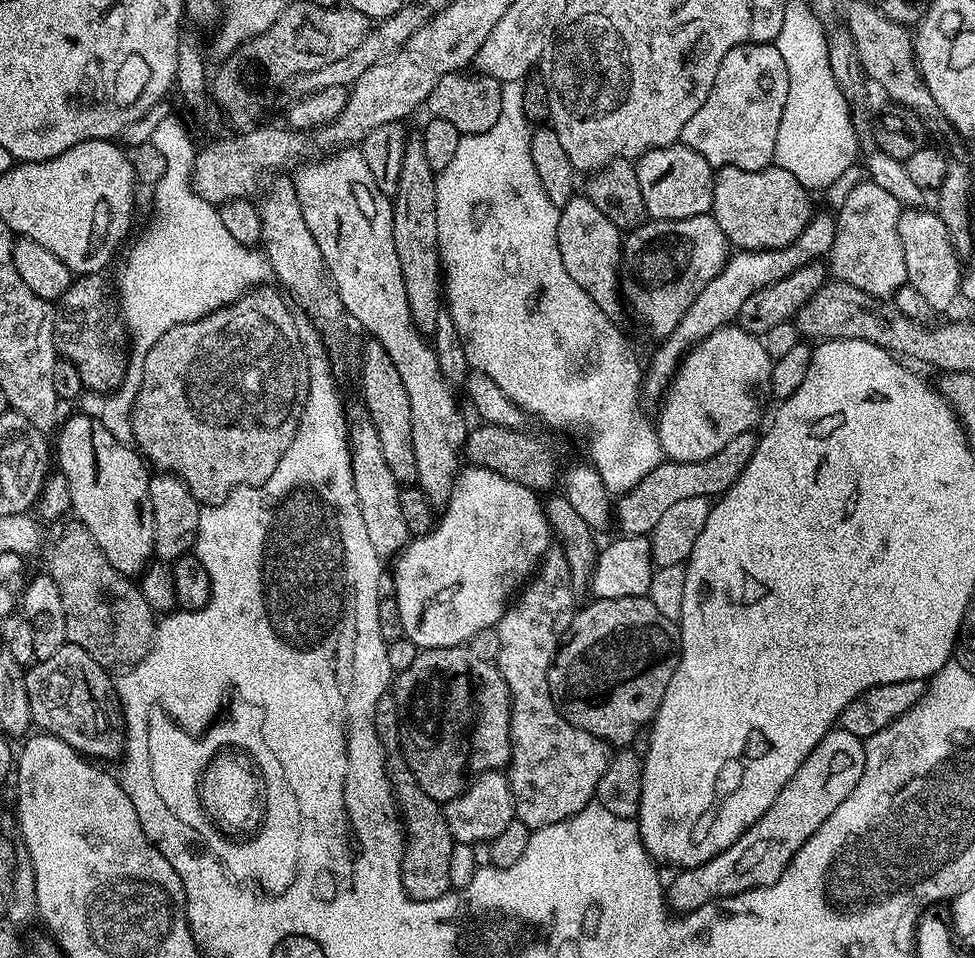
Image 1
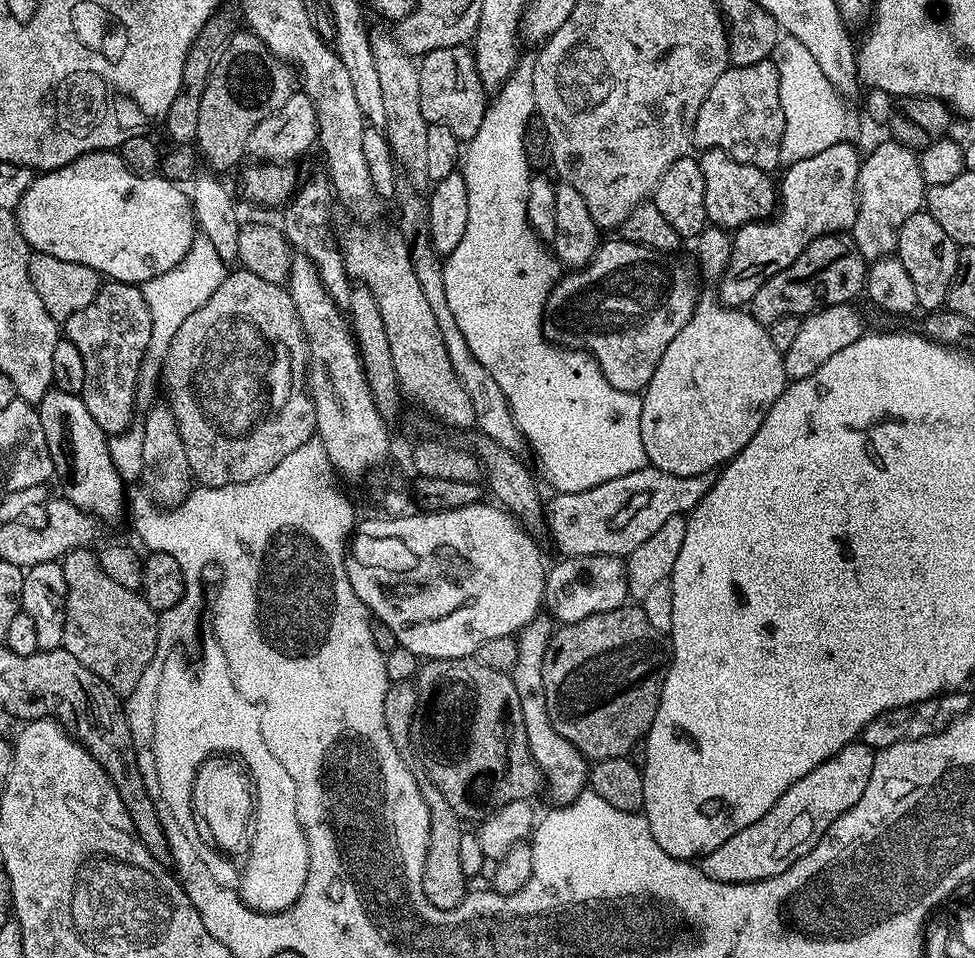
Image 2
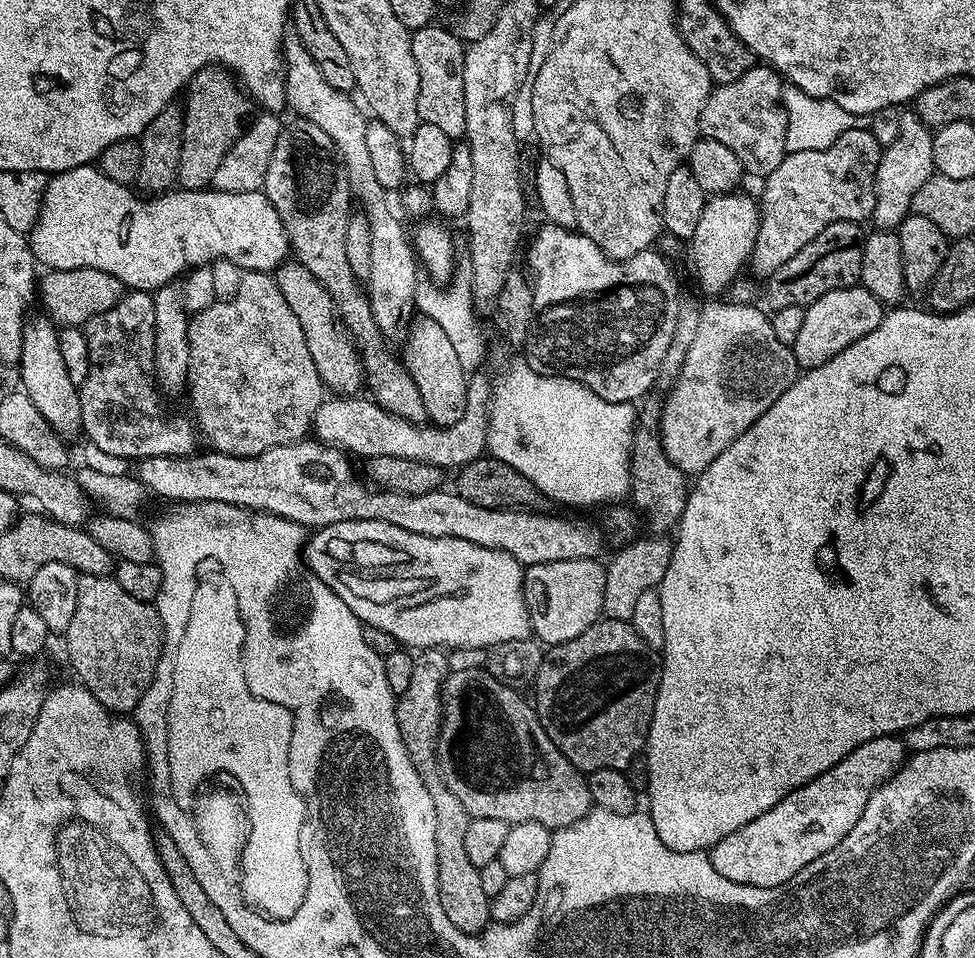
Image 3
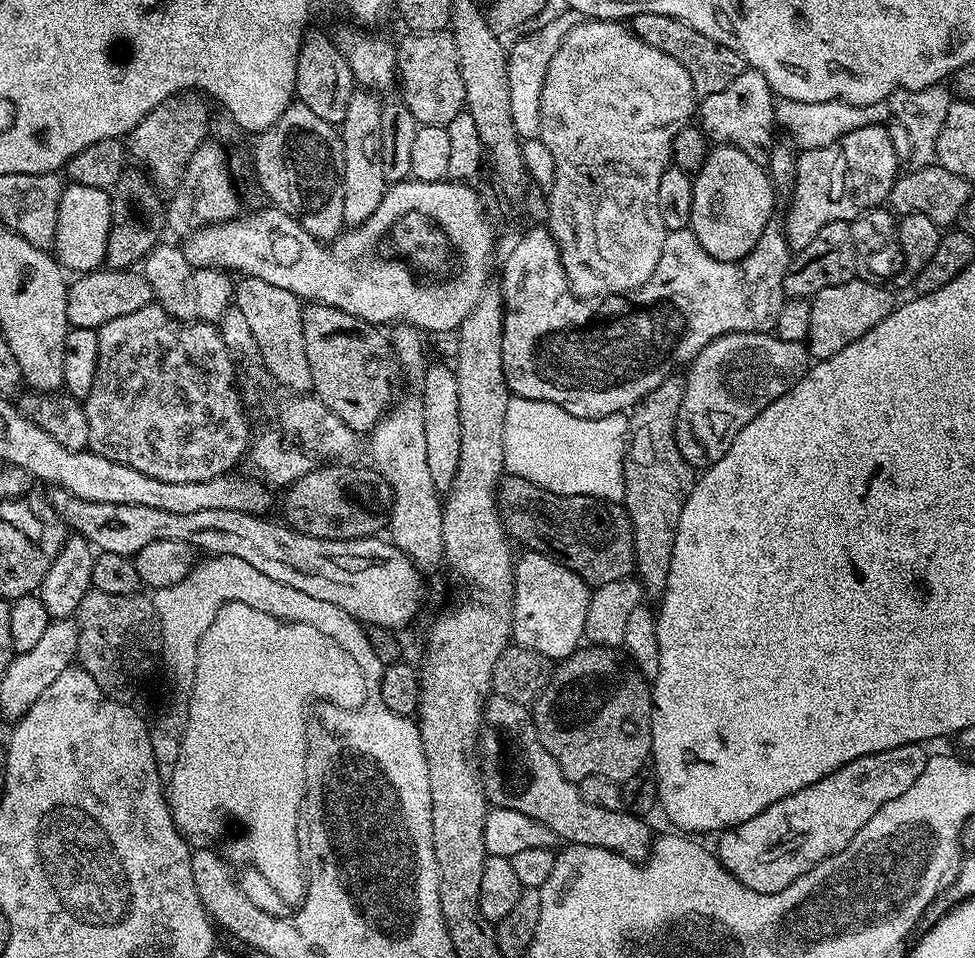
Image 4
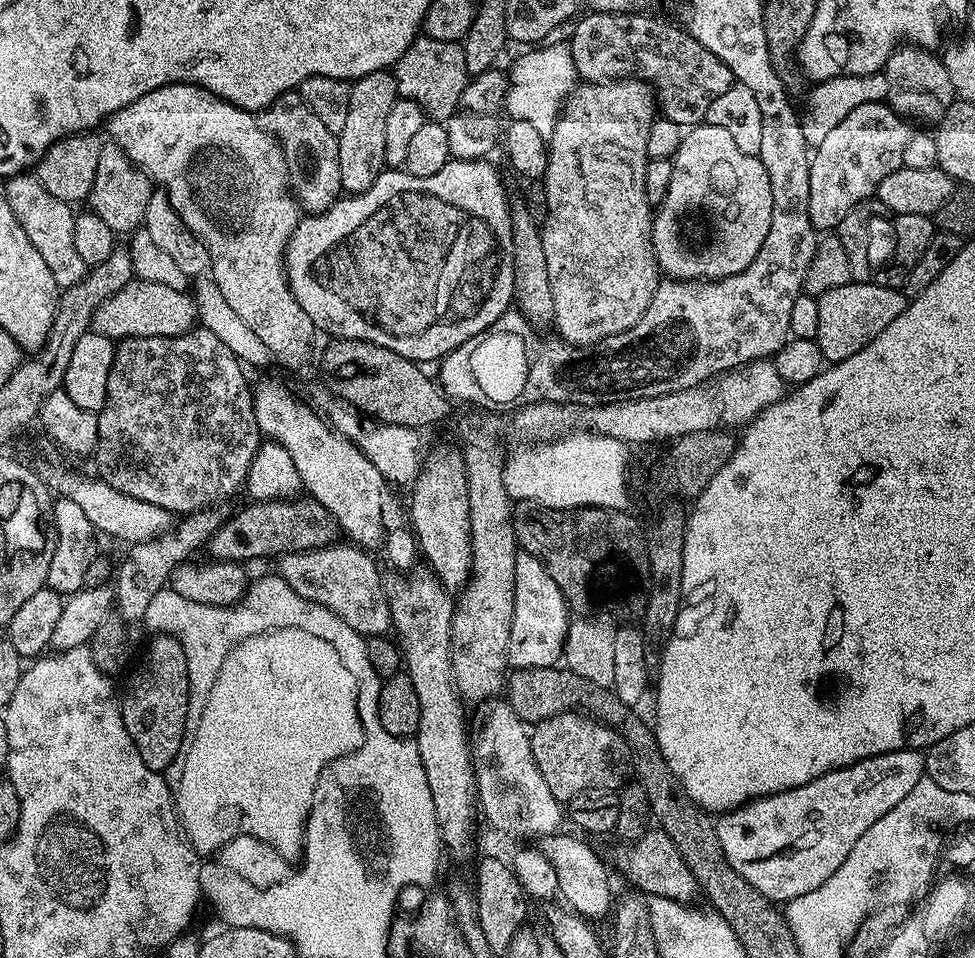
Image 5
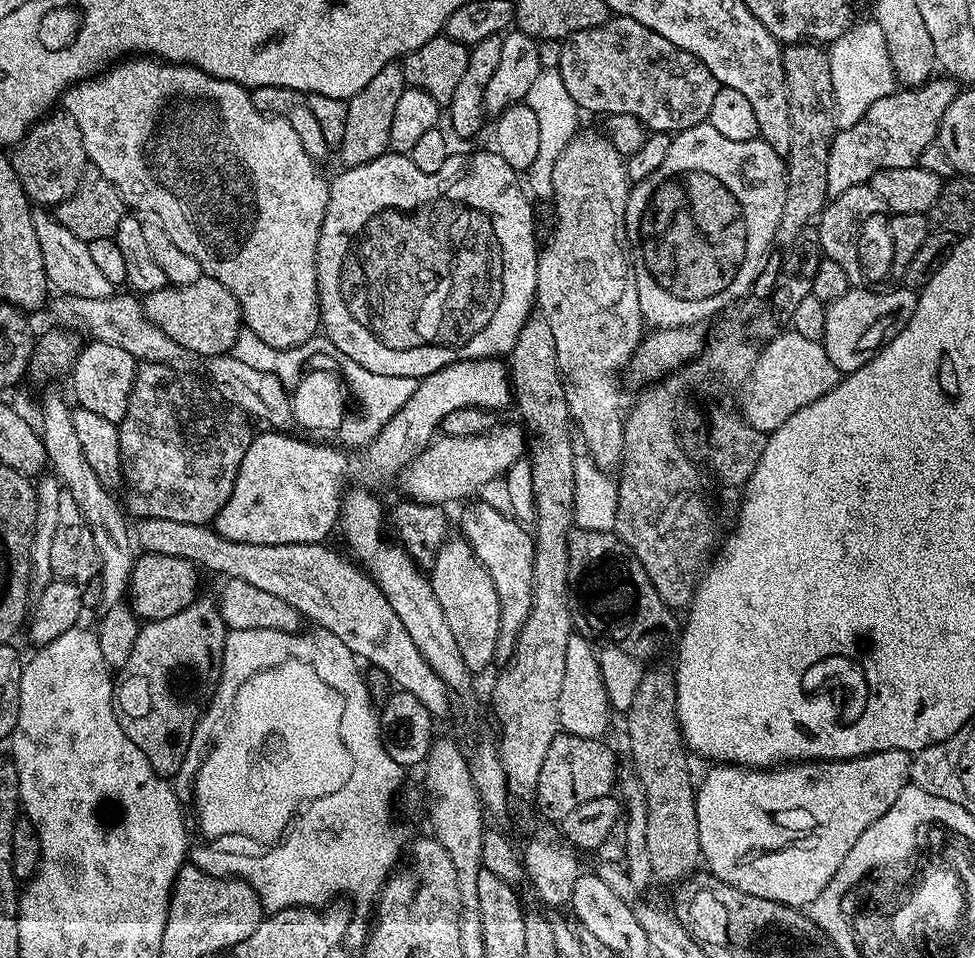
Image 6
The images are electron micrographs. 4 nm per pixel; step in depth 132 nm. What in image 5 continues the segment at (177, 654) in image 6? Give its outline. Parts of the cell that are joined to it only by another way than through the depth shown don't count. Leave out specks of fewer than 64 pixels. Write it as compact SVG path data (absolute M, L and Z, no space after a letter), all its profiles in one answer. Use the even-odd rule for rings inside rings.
M156 634L148 644L144 661L136 668L124 696L119 697L122 722L150 770L163 773L182 746L188 710L186 650L172 636Z

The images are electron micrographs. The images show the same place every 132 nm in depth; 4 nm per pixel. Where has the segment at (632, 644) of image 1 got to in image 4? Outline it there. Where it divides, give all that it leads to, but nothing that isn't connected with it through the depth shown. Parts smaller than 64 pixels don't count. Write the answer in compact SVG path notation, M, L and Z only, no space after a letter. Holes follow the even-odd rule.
M577 648L555 665L548 684L535 699L530 711L542 746L550 750L567 780L579 782L582 778L601 776L623 782L632 775L638 775L649 763L652 754L652 689L649 681L620 648Z

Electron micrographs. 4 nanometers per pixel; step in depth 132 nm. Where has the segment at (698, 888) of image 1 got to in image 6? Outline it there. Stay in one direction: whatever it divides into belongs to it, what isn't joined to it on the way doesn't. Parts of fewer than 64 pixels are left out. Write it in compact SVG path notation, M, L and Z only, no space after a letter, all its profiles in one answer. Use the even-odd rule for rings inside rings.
M886 750L875 752L869 756L859 756L853 760L806 760L793 762L775 768L746 768L739 764L716 764L704 776L704 781L699 781L696 788L696 817L698 818L698 838L700 839L700 855L707 871L717 876L722 882L734 886L738 890L746 890L746 894L754 894L758 898L773 900L779 904L789 904L791 908L803 909L814 902L822 890L826 890L833 883L835 877L839 877L842 862L846 862L846 854L854 850L854 842L862 838L863 832L902 794L902 790L910 783L910 756L902 750Z

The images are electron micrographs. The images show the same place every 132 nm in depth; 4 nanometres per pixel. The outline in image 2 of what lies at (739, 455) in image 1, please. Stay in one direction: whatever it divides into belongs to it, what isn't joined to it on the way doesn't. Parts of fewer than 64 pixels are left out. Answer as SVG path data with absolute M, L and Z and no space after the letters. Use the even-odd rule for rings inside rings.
M651 466L639 468L634 474L602 482L590 490L562 492L546 504L546 532L552 535L561 557L619 556L626 558L666 518L684 516L712 489L714 476L703 472L697 476L675 476Z

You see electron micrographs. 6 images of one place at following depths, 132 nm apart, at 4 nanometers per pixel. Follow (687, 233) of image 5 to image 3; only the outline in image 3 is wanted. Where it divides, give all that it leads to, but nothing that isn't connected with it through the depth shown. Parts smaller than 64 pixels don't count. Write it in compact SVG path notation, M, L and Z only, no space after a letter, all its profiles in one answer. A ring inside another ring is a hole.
M733 190L724 192L720 196L708 196L704 201L704 209L702 210L702 218L698 218L698 226L694 226L694 234L690 241L692 247L692 268L696 271L696 280L700 283L700 288L708 296L716 296L719 292L724 292L732 284L732 279L739 274L740 271L745 271L746 265L751 261L752 251L754 250L754 238L758 238L758 226L760 225L760 206L755 199L752 200L744 193L744 190Z

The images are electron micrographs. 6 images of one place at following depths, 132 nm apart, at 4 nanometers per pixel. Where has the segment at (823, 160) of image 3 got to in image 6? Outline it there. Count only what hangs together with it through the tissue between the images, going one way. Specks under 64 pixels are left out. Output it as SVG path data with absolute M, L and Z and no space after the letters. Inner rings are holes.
M933 78L926 84L908 86L903 90L891 92L886 98L878 98L878 102L874 102L874 106L870 106L870 110L862 114L857 124L839 129L830 146L830 162L826 162L826 186L829 197L850 190L850 186L869 183L878 170L919 165L922 150L937 143L942 126L942 114L946 114L950 102L954 102L957 91L957 81L951 78Z

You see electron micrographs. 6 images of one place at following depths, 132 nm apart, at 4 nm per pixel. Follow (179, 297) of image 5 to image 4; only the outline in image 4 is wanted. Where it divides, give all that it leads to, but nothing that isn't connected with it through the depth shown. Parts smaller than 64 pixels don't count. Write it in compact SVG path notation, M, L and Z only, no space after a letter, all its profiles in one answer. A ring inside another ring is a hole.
M104 266L95 272L77 275L69 283L66 314L73 328L97 329L110 322L110 318L122 318L122 314L134 314L134 310L142 310L153 300L152 287L150 282L146 282L143 271Z

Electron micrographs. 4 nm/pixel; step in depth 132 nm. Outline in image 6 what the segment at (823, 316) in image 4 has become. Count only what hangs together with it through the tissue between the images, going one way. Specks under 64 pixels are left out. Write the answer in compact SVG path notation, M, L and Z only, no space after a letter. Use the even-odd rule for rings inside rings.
M852 286L842 298L831 300L826 310L826 330L822 341L826 358L842 373L857 372L870 362L910 322L916 309L917 293L907 286L889 292L871 292L868 286Z

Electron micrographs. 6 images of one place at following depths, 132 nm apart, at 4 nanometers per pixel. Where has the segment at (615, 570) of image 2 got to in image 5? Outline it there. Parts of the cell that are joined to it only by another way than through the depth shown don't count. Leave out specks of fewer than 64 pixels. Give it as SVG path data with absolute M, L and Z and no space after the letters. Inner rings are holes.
M517 551L514 562L514 622L510 622L508 662L513 669L559 665L564 655L570 613L568 603L550 578L547 568L534 554Z

